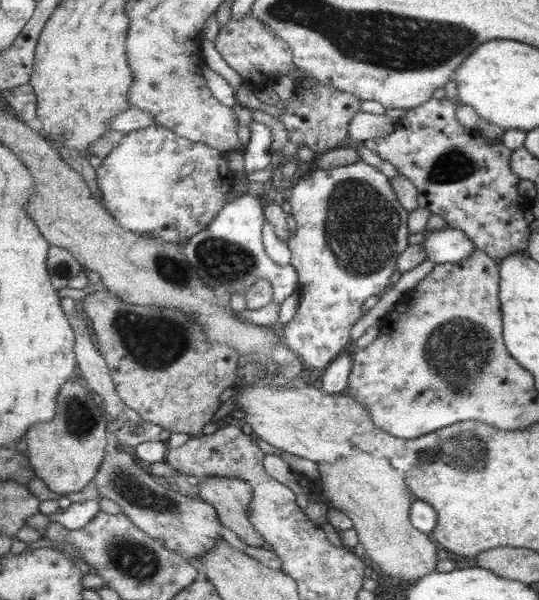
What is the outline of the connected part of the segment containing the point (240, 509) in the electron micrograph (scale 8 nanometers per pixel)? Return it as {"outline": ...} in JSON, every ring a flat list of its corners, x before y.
{"outline":[[203,476,197,484,198,499,212,504,220,525,231,529,247,546,266,547,264,538,255,530,247,516,252,499,252,486,245,480,227,476]]}

